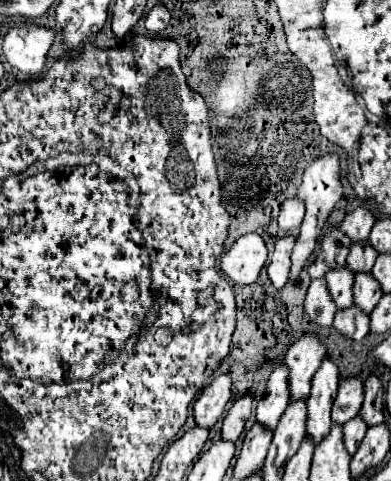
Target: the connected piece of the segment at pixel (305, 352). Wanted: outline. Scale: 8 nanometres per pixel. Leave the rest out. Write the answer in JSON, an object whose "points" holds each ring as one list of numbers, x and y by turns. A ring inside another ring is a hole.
{"points":[[314,335,300,337,286,353,284,363,290,369,290,403,298,399,310,397,310,381,314,373,318,371,318,365,322,365,326,357,326,349,322,341]]}

